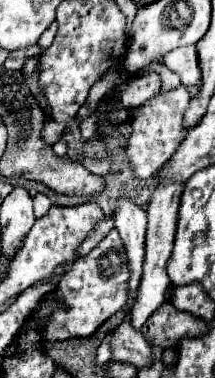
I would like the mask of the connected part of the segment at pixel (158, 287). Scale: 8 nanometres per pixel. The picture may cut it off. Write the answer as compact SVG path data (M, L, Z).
M162 184L156 188L150 198L148 214L148 232L146 232L146 256L144 256L144 270L138 286L138 294L130 308L130 324L134 330L140 330L150 314L168 300L170 294L170 278L166 276L166 260L170 256L170 248L174 246L174 224L178 218L178 200L182 194L182 184Z

